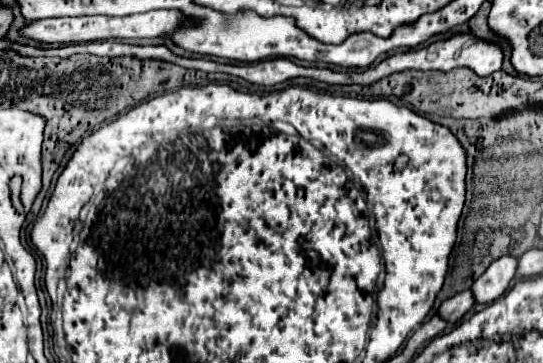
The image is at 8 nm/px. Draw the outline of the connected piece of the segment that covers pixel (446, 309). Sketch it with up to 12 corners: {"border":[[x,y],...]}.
{"border":[[471,291],[443,301],[437,315],[457,323],[473,305]]}

